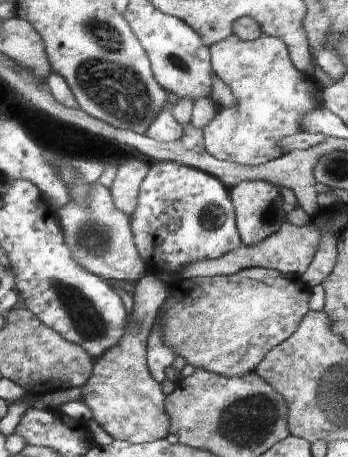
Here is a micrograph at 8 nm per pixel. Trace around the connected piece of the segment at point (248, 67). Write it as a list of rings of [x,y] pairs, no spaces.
[[[262,33],[256,40],[241,41],[226,38],[218,44],[209,45],[212,70],[230,88],[237,100],[234,107],[218,106],[214,118],[203,128],[205,151],[221,161],[233,162],[242,166],[258,166],[277,159],[286,152],[278,148],[278,142],[286,136],[300,132],[300,116],[312,108],[314,100],[323,100],[322,92],[309,76],[301,73],[291,61],[289,48],[282,38]]]

